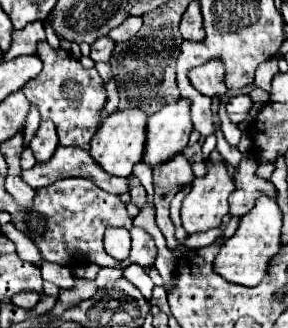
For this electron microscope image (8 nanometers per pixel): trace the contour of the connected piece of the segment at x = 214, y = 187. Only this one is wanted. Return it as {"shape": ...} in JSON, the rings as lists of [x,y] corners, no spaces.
{"shape":[[[207,162],[207,174],[193,180],[181,206],[181,220],[186,232],[195,234],[219,226],[229,212],[227,198],[233,190],[235,182],[227,172],[227,164]]]}

